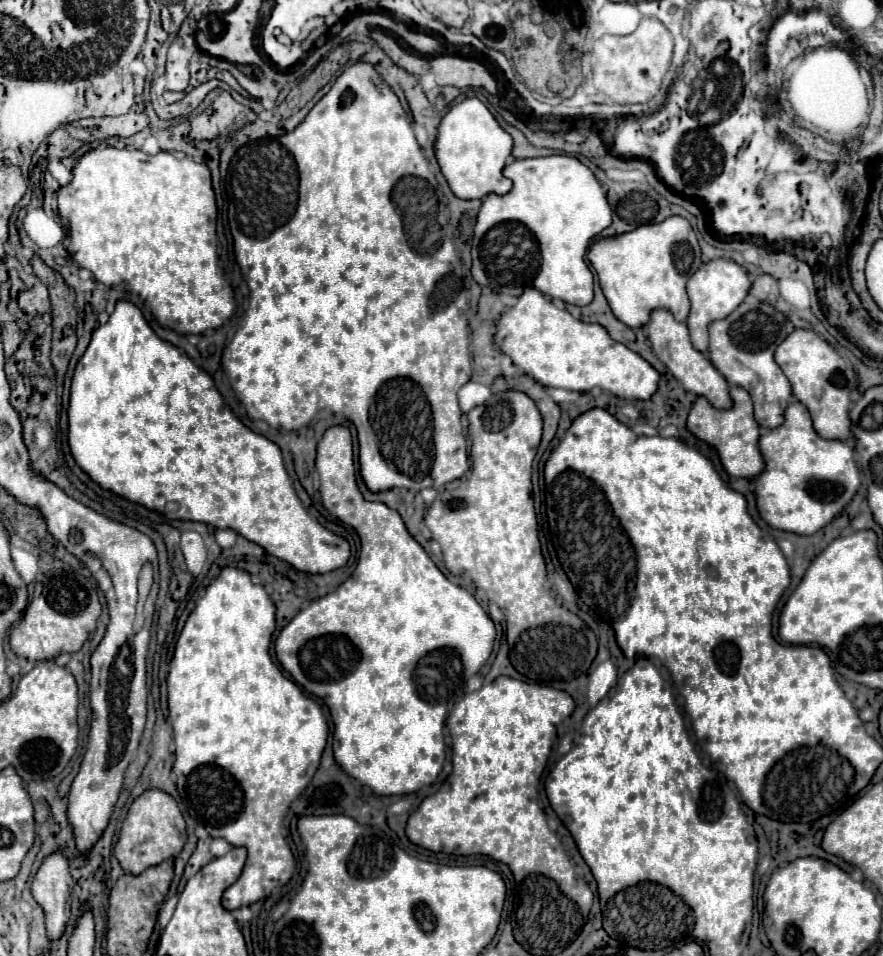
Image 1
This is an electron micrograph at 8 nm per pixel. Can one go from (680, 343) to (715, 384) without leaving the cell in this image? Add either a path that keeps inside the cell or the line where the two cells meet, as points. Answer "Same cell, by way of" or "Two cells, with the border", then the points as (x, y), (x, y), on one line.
Same cell, by way of (711, 382)

